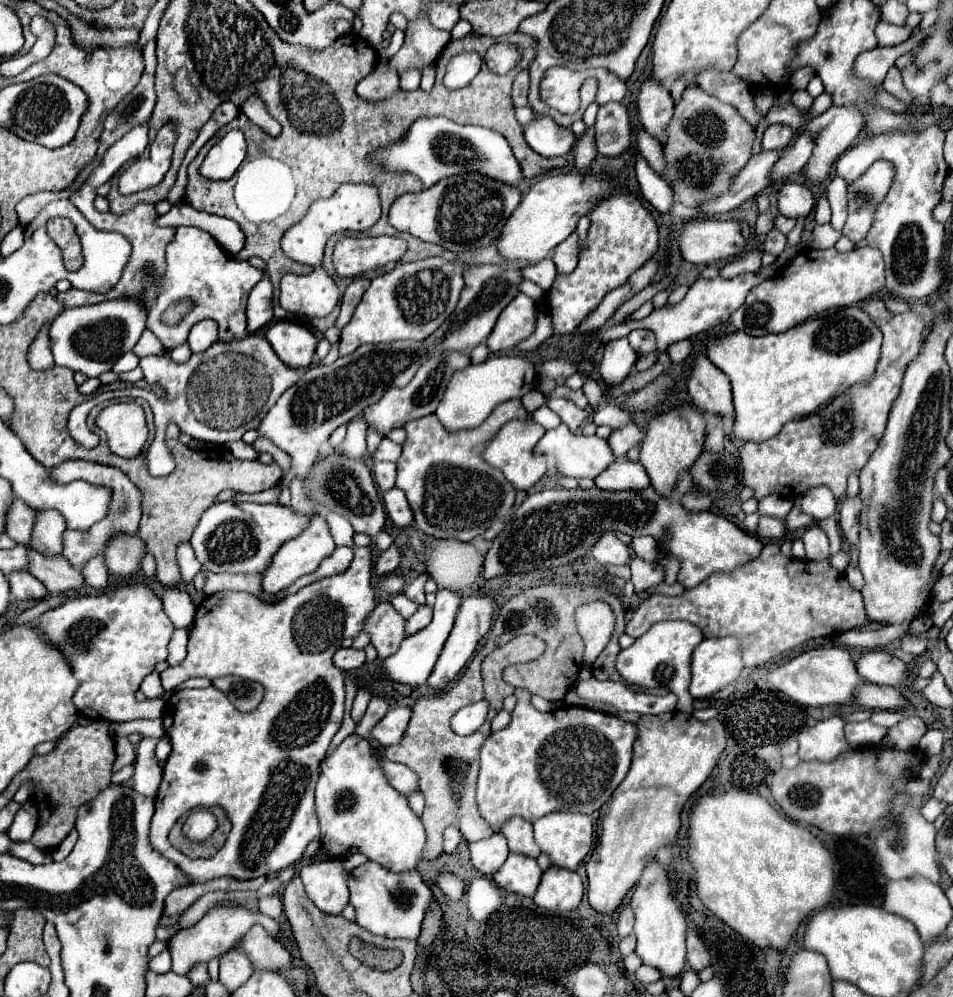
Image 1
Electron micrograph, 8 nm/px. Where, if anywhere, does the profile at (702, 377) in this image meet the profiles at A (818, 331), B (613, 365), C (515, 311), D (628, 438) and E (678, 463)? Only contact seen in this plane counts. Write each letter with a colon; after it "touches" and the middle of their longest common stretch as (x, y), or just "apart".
A: touches (728, 380)
B: apart
C: apart
D: apart
E: touches (699, 409)

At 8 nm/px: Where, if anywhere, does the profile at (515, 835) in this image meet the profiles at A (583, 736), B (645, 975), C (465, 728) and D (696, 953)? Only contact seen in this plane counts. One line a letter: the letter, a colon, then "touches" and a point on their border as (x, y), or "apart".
A: touches (512, 817)
B: apart
C: apart
D: apart

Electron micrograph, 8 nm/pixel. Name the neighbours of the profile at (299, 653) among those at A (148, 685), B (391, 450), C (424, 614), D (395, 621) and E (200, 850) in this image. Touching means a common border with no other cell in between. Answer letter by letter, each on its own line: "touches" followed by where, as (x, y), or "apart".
A: touches (161, 682)
B: apart
C: apart
D: touches (367, 616)
E: touches (216, 851)

